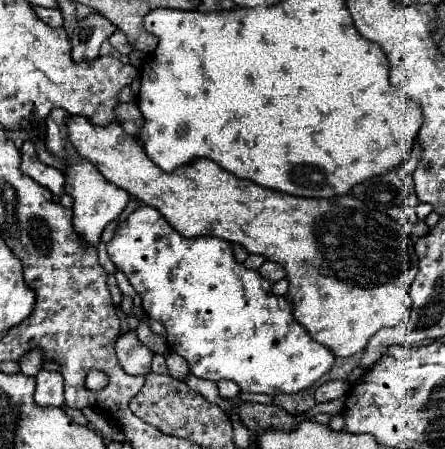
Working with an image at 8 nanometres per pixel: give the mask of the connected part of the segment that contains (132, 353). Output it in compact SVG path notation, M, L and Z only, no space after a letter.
M124 332L116 340L116 354L126 374L148 374L152 352L138 340L136 332Z

